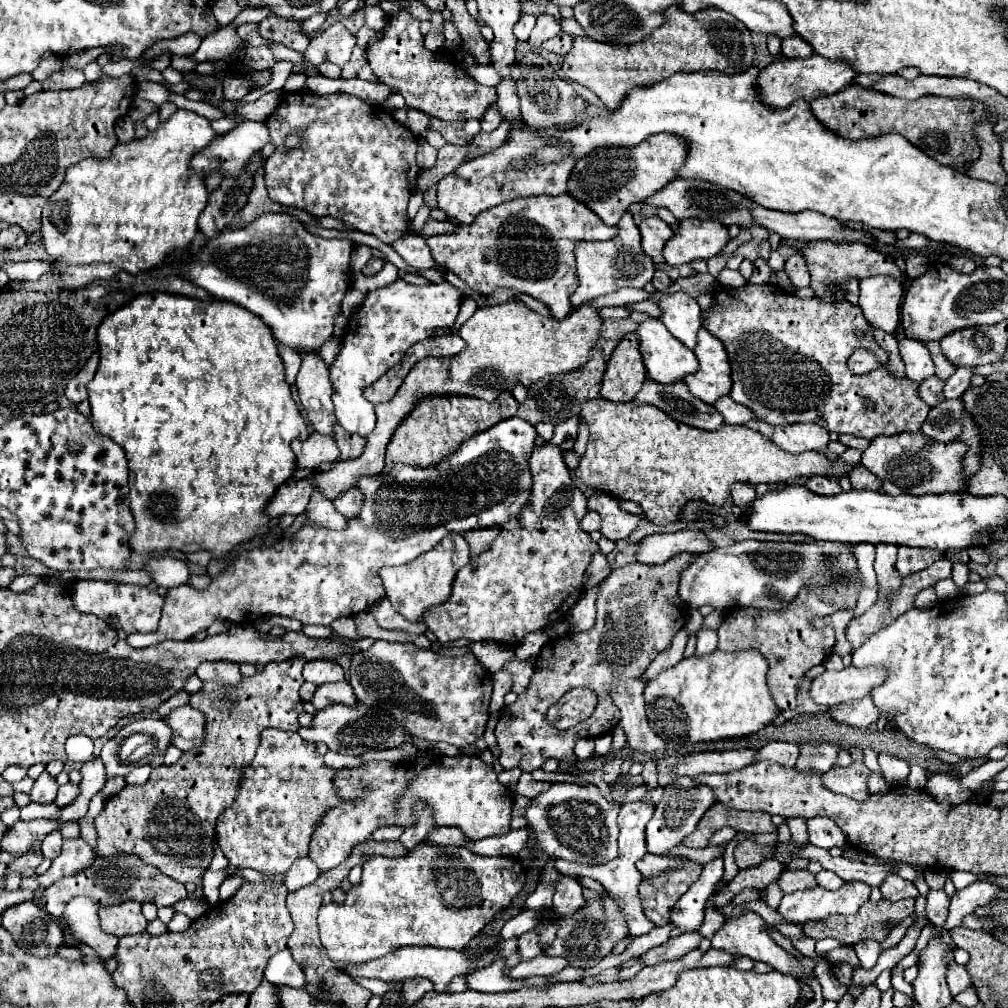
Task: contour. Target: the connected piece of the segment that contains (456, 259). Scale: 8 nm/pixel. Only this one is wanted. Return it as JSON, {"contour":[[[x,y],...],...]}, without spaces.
{"contour":[[[528,196],[504,202],[496,208],[480,212],[474,224],[458,226],[456,232],[430,236],[426,238],[432,256],[438,264],[446,266],[454,274],[458,274],[470,288],[488,296],[496,288],[512,288],[524,292],[536,300],[540,300],[556,320],[564,320],[570,314],[570,294],[576,290],[576,256],[574,244],[580,240],[588,242],[604,242],[612,240],[618,234],[616,226],[606,226],[586,204],[572,200],[572,196]]]}

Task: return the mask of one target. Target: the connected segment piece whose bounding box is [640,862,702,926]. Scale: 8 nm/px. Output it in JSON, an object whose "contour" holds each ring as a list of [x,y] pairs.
{"contour":[[[686,862],[680,870],[662,872],[656,878],[644,878],[640,884],[640,900],[644,914],[656,924],[666,926],[670,918],[670,906],[698,880],[702,864]]]}

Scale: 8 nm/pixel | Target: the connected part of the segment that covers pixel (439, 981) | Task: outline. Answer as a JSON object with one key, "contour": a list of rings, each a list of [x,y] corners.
{"contour":[[[408,946],[408,948],[398,948],[396,952],[376,958],[376,960],[368,960],[364,964],[350,964],[344,972],[352,978],[378,978],[384,982],[390,980],[406,980],[406,978],[428,978],[434,982],[434,990],[436,992],[446,992],[450,980],[454,976],[460,976],[468,970],[476,968],[476,960],[468,958],[464,952],[460,950],[450,950],[450,948],[432,948],[432,946]]]}

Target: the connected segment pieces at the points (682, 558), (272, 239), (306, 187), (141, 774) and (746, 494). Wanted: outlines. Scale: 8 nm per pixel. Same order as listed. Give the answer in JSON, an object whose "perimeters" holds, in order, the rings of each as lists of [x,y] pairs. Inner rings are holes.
{"perimeters":[[[[680,554],[674,556],[672,560],[664,562],[664,564],[656,564],[656,566],[648,566],[648,564],[638,564],[632,562],[624,568],[614,570],[598,588],[598,598],[596,598],[596,626],[588,632],[578,632],[572,636],[562,636],[552,644],[546,644],[540,652],[540,658],[536,660],[534,666],[534,676],[530,682],[530,688],[526,692],[522,692],[516,700],[516,704],[506,706],[502,710],[502,718],[496,724],[496,738],[498,738],[498,748],[500,748],[500,764],[502,768],[520,768],[522,772],[534,772],[536,768],[542,766],[544,760],[554,758],[558,762],[568,762],[568,764],[576,764],[576,756],[574,756],[574,742],[578,738],[596,738],[602,734],[612,732],[612,728],[616,728],[618,720],[620,720],[620,712],[614,704],[612,698],[608,696],[608,688],[612,688],[612,684],[616,684],[616,680],[630,680],[636,676],[642,676],[642,672],[648,668],[648,664],[660,654],[664,652],[664,648],[668,648],[668,644],[672,644],[672,636],[686,624],[688,620],[688,606],[684,604],[684,600],[680,600],[678,594],[678,582],[680,582],[680,572],[688,566],[688,562],[692,560],[692,554]],[[574,686],[586,686],[590,690],[596,692],[598,696],[598,706],[594,710],[594,714],[580,722],[578,726],[570,728],[570,730],[558,730],[558,728],[548,728],[546,724],[546,710],[558,702],[570,688]]],[[[264,214],[264,216],[258,216],[250,226],[246,226],[244,230],[232,230],[232,232],[222,232],[220,236],[216,236],[214,240],[210,240],[198,256],[190,256],[188,260],[188,266],[186,262],[180,264],[178,272],[182,276],[186,276],[188,280],[192,280],[196,286],[202,286],[206,288],[210,294],[214,294],[216,298],[222,298],[226,302],[232,302],[232,304],[238,304],[250,312],[254,312],[256,316],[260,316],[274,332],[274,336],[290,346],[290,348],[296,348],[296,350],[316,350],[332,336],[332,330],[334,330],[334,316],[340,314],[340,302],[350,286],[350,278],[348,278],[348,272],[350,272],[350,252],[352,252],[352,246],[354,242],[352,240],[326,240],[326,238],[320,238],[316,234],[310,234],[302,228],[302,224],[296,220],[296,218],[290,218],[290,216],[282,216],[282,214]]],[[[308,90],[288,92],[282,96],[278,108],[266,118],[266,128],[270,132],[270,142],[276,147],[274,154],[264,164],[264,182],[268,196],[290,208],[304,210],[312,216],[330,216],[342,220],[348,228],[373,234],[385,244],[391,245],[404,236],[408,228],[408,198],[416,188],[418,164],[416,164],[416,136],[396,122],[384,108],[368,104],[350,94],[330,94],[318,96]],[[302,130],[302,146],[286,152],[284,140],[288,132]]],[[[136,766],[132,772],[128,772],[128,776],[124,776],[126,784],[144,784],[150,776],[150,766]]],[[[734,484],[734,494],[732,494],[732,498],[734,498],[734,504],[738,506],[738,508],[748,508],[748,504],[752,502],[752,498],[756,498],[756,492],[754,492],[754,486],[752,484],[744,484],[744,488],[740,488],[740,484],[736,486]]]]}

